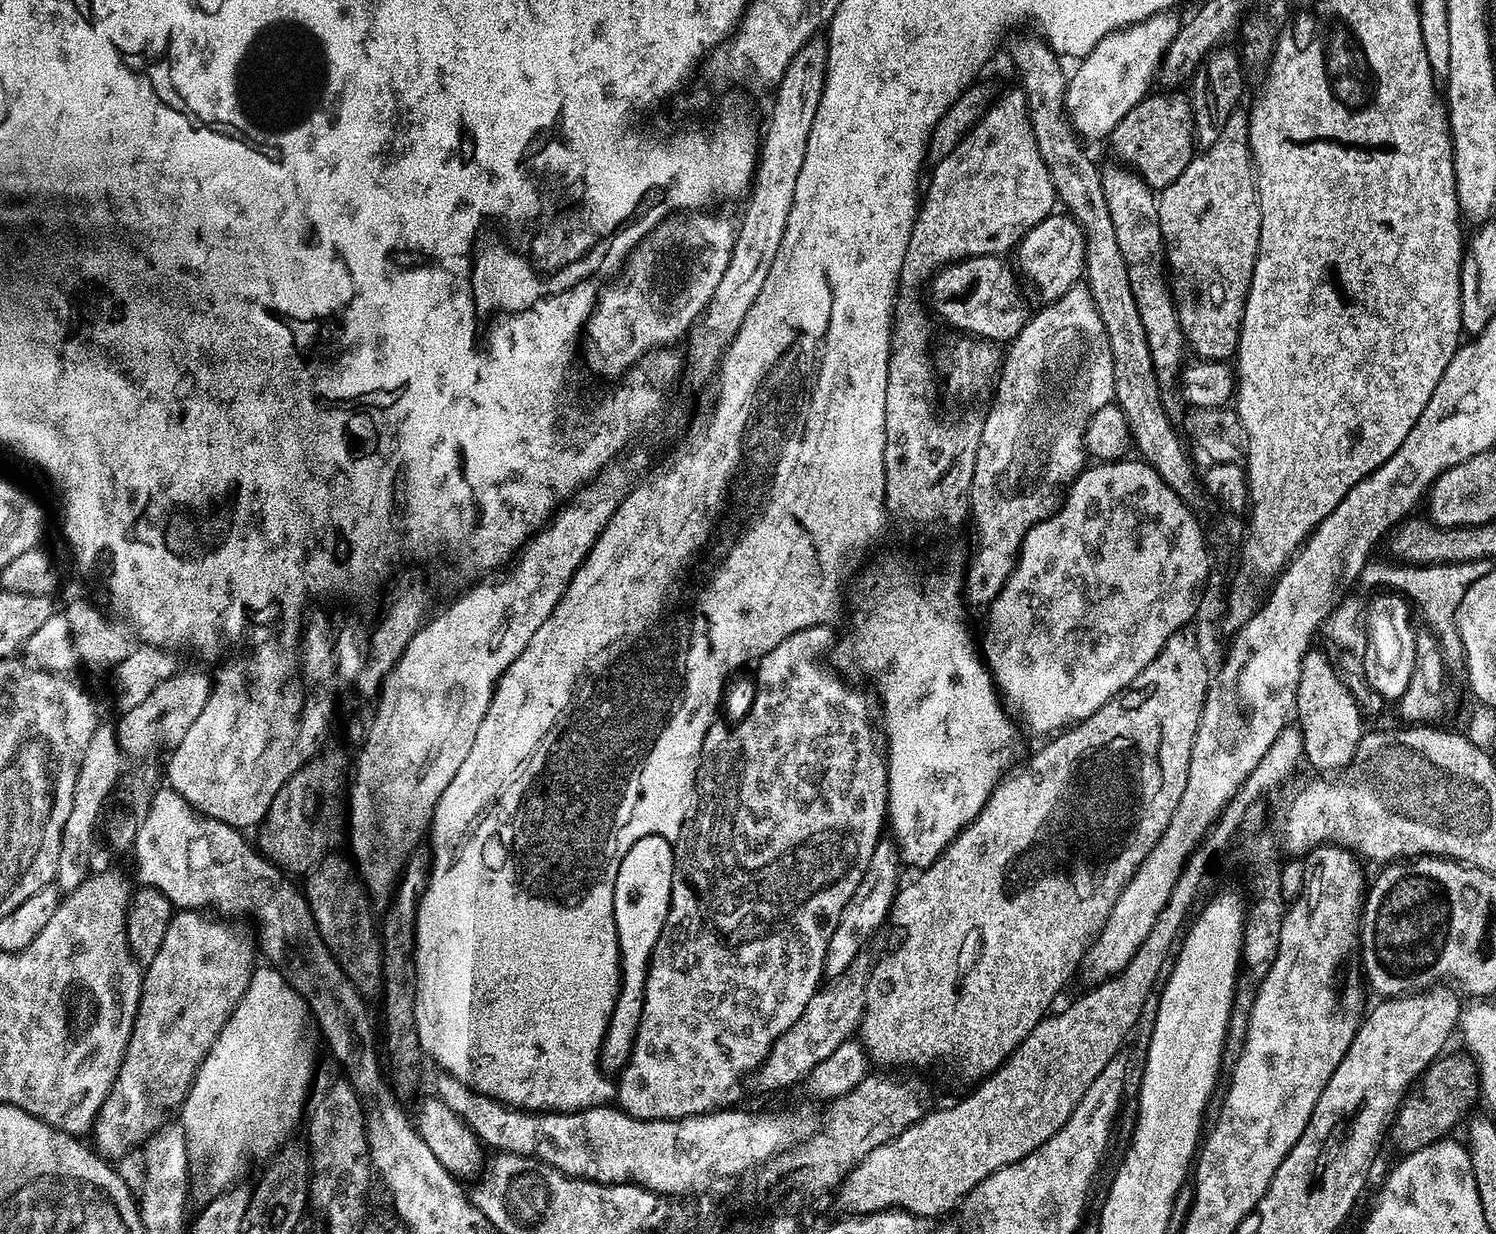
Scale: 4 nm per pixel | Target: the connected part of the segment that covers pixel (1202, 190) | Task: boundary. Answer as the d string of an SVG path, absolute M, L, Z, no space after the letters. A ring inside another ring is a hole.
M1244 110L1232 112L1230 118L1226 118L1226 127L1222 129L1222 135L1218 138L1218 142L1214 142L1214 146L1210 146L1207 150L1193 155L1192 161L1186 166L1186 170L1182 170L1182 174L1178 174L1178 178L1174 182L1170 182L1170 186L1163 188L1158 199L1160 202L1158 218L1160 219L1164 248L1166 249L1166 260L1171 271L1173 268L1177 272L1177 285L1175 284L1175 287L1181 288L1181 292L1178 292L1178 311L1185 341L1190 345L1191 351L1193 348L1198 354L1196 356L1203 358L1205 361L1227 361L1229 358L1235 357L1236 347L1240 341L1240 327L1242 326L1244 307L1254 274L1254 262L1256 261L1258 242L1260 241L1260 203L1256 193L1256 173L1252 166L1252 151L1248 145L1248 112Z

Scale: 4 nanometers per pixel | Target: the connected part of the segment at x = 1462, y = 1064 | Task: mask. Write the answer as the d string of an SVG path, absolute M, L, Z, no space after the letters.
M1467 1054L1448 1055L1441 1055L1426 1069L1415 1087L1396 1109L1396 1115L1390 1125L1390 1137L1392 1136L1392 1144L1400 1154L1417 1152L1422 1150L1422 1146L1430 1146L1435 1140L1445 1139L1451 1133L1448 1131L1460 1119L1461 1121L1465 1119L1464 1112L1460 1108L1471 1106L1472 1100L1468 1096L1477 1095L1476 1061Z

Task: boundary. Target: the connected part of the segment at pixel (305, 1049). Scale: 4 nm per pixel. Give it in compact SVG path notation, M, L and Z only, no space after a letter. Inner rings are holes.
M271 966L257 967L253 971L247 990L242 994L240 1001L236 1003L236 1009L230 1014L226 1026L222 1026L218 1038L210 1046L208 1053L204 1055L204 1061L200 1064L200 1069L198 1069L196 1076L192 1080L190 1090L186 1094L183 1104L178 1109L178 1115L180 1115L178 1117L178 1123L184 1129L186 1146L188 1147L188 1163L193 1173L204 1173L204 1184L209 1188L209 1193L220 1194L233 1187L239 1181L236 1179L243 1174L244 1167L248 1164L248 1156L252 1154L264 1156L267 1152L269 1154L275 1153L277 1150L283 1148L285 1144L289 1143L291 1136L288 1135L299 1124L301 1127L302 1117L305 1115L306 1105L310 1100L310 1089L314 1084L314 1073L317 1071L316 1040L318 1044L318 1036L314 1031L314 1020L310 1015L308 1005L304 1003L304 999L288 985L286 978L281 972L277 972Z

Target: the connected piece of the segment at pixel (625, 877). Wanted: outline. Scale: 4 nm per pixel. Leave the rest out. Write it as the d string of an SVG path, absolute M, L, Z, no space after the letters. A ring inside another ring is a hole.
M651 832L630 848L620 867L620 883L617 885L616 928L619 930L620 961L621 961L621 991L636 992L636 1002L642 1004L645 1000L645 983L648 980L648 965L651 964L652 953L661 938L665 922L668 920L672 907L673 882L678 874L678 854L665 833Z

